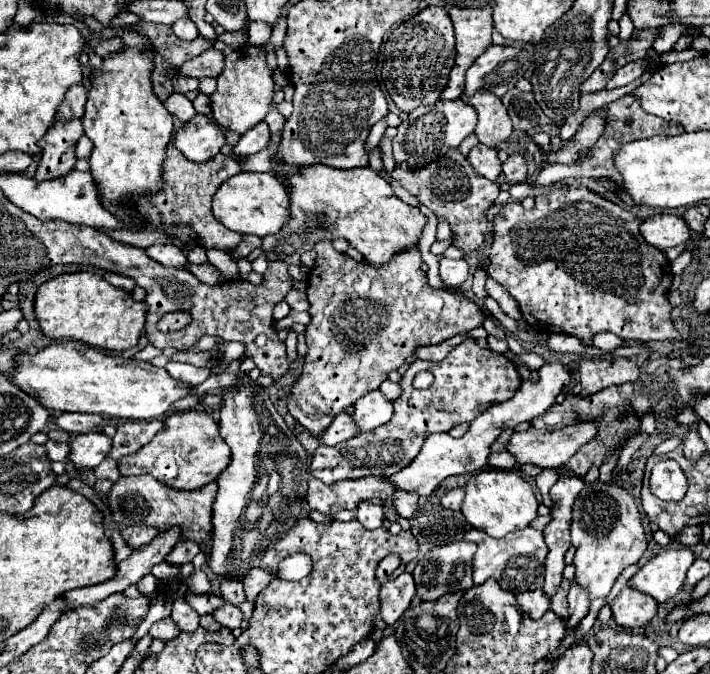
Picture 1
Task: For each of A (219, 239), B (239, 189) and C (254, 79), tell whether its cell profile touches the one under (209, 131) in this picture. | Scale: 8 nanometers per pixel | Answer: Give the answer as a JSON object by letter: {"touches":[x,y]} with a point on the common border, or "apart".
{"A":{"touches":[191,159]},"B":"apart","C":{"touches":[217,122]}}

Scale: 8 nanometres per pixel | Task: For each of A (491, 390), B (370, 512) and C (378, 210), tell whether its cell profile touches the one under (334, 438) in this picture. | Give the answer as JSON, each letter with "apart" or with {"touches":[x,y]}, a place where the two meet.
{"A":{"touches":[339,442]},"B":"apart","C":"apart"}

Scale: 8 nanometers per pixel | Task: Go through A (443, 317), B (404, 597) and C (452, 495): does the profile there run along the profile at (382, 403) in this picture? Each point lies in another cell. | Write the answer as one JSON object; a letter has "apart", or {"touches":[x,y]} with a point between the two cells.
{"A":{"touches":[363,394]},"B":"apart","C":"apart"}

